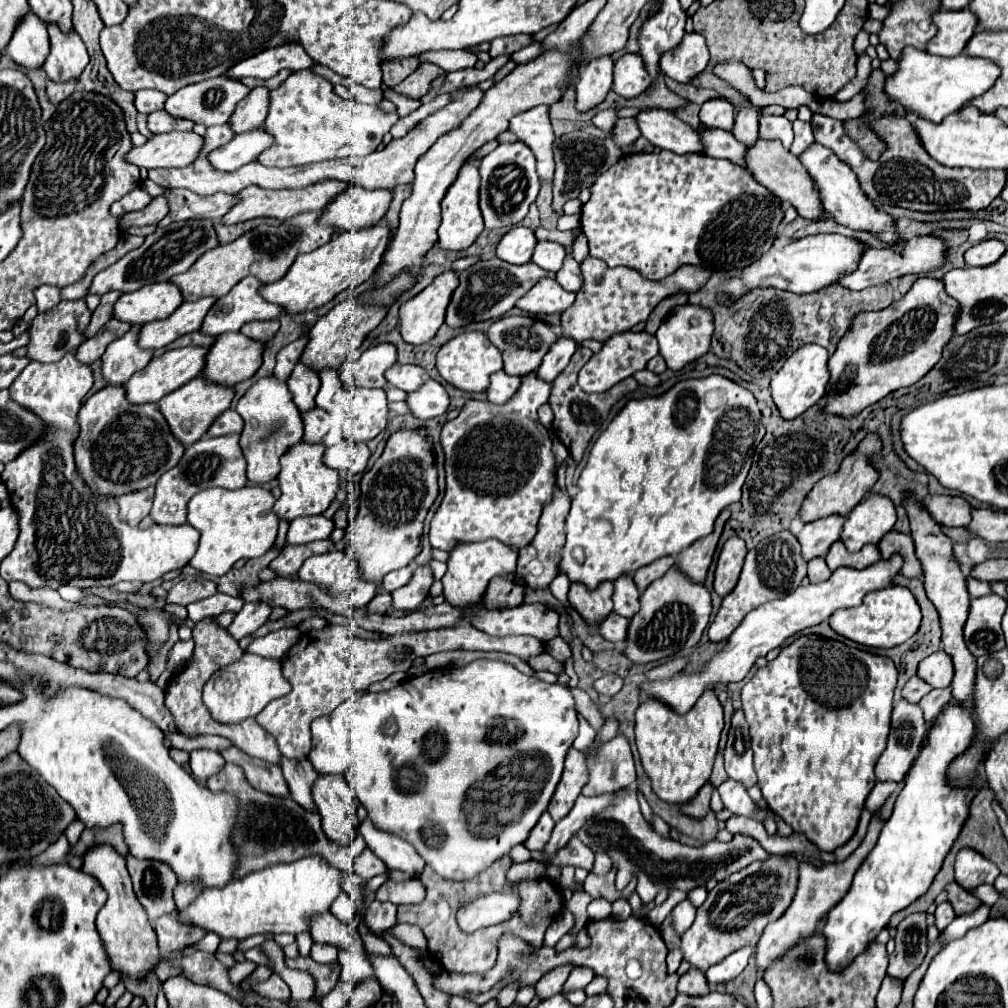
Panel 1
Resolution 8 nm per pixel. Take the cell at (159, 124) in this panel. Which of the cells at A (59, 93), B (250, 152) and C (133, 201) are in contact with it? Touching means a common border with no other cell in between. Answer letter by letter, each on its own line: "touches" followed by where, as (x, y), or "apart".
A: apart
B: apart
C: apart

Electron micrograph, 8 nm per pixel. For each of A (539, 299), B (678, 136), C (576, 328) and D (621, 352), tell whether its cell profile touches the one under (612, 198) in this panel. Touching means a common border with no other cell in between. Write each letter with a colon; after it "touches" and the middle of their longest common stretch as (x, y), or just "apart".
A: apart
B: touches (681, 154)
C: touches (642, 274)
D: apart

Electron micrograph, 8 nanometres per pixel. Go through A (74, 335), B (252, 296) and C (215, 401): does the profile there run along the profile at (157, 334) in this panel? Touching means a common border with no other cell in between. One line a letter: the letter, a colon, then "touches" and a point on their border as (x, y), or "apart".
A: apart
B: touches (206, 314)
C: apart

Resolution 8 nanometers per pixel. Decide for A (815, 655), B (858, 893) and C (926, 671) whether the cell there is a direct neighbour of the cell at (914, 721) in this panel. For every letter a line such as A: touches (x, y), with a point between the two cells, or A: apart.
A: touches (885, 745)
B: touches (919, 750)
C: apart

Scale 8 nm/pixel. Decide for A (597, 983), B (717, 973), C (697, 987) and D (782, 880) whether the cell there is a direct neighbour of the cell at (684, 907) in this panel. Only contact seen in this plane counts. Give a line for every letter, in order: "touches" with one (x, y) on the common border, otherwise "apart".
A: apart
B: apart
C: apart
D: touches (691, 923)

